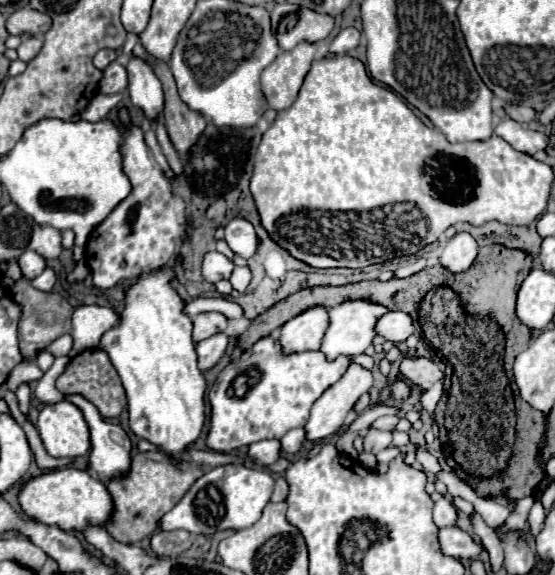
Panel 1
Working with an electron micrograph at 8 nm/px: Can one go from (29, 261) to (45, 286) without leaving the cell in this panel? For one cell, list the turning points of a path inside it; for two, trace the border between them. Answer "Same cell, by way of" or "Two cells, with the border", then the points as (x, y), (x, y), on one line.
Two cells, with the border (30, 281), (33, 280), (36, 276), (42, 274), (42, 272), (44, 272), (44, 270), (47, 268)

